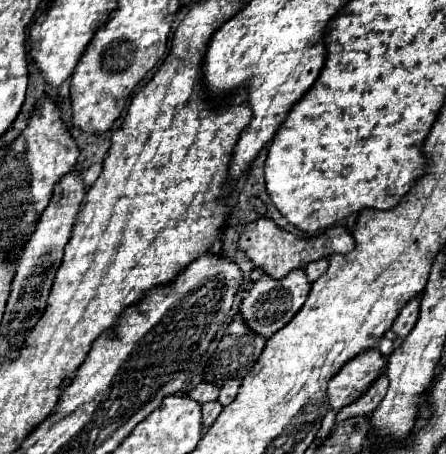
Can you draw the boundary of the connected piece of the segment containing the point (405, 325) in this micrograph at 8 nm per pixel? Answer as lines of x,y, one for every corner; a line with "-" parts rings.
422,293
416,295
412,301
406,303
406,307
400,309
394,325
392,325
392,331
398,335
398,337
406,337
406,333
410,333
410,329
416,325
418,321
418,311
420,311
420,301
422,301

